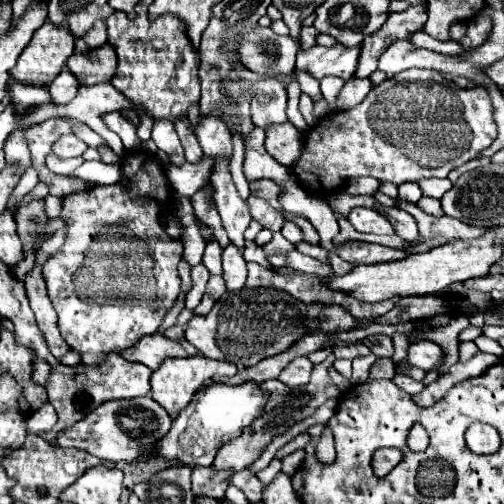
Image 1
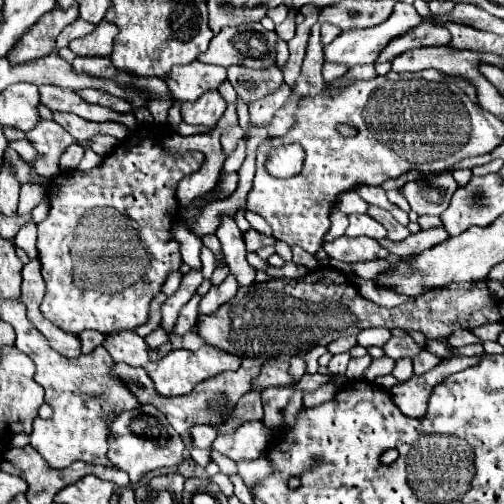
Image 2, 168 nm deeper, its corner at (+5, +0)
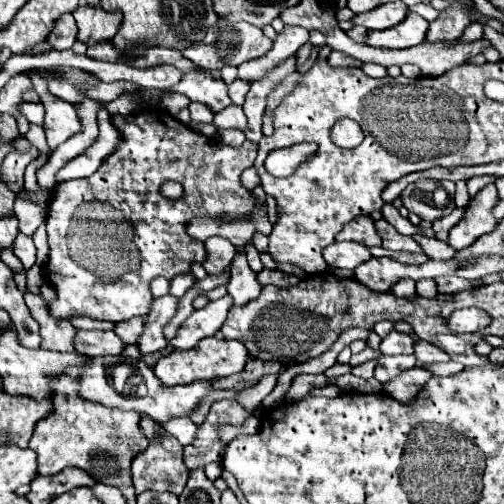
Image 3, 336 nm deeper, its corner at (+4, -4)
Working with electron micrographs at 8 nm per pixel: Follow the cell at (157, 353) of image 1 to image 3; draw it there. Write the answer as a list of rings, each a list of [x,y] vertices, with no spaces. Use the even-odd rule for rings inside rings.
[[[77,329],[77,333],[75,333],[75,349],[87,357],[121,355],[123,347],[125,347],[125,343],[113,331]]]

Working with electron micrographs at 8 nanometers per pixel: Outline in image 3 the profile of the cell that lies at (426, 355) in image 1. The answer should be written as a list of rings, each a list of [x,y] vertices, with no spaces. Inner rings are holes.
[[[391,331],[383,341],[381,341],[381,353],[383,355],[411,355],[413,353],[413,339],[405,333]]]

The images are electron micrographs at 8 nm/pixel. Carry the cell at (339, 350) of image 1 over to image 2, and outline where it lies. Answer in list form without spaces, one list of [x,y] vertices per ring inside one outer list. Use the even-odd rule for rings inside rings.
[[[340,337],[340,339],[336,339],[336,341],[332,341],[332,343],[328,345],[328,351],[330,351],[332,355],[336,355],[336,353],[346,353],[346,351],[350,351],[354,345],[356,345],[356,337]]]

